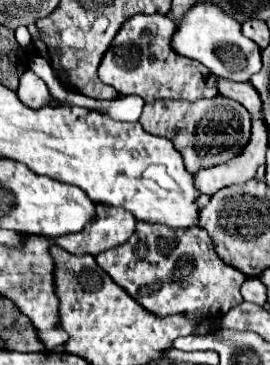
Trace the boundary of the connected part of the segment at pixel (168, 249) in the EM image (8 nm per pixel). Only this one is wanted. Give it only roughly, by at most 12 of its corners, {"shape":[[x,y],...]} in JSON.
{"shape":[[137,221],[95,259],[159,317],[221,319],[245,275],[201,227]]}

